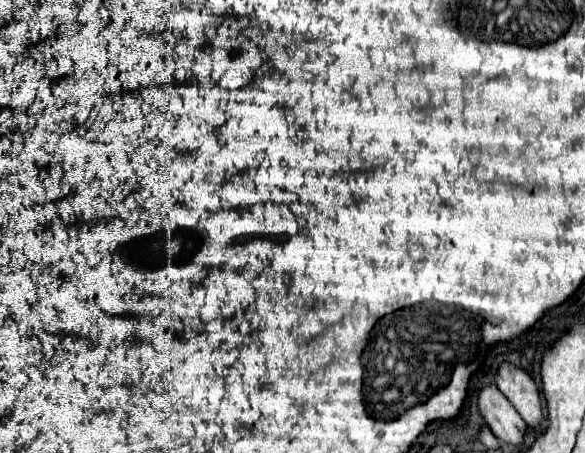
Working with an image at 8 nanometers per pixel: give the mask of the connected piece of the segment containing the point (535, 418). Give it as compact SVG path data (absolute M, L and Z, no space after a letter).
M504 363L498 369L496 385L504 393L506 399L514 405L514 409L520 413L520 417L526 421L528 427L540 429L542 425L542 403L540 403L540 391L536 383L524 373L522 369Z

